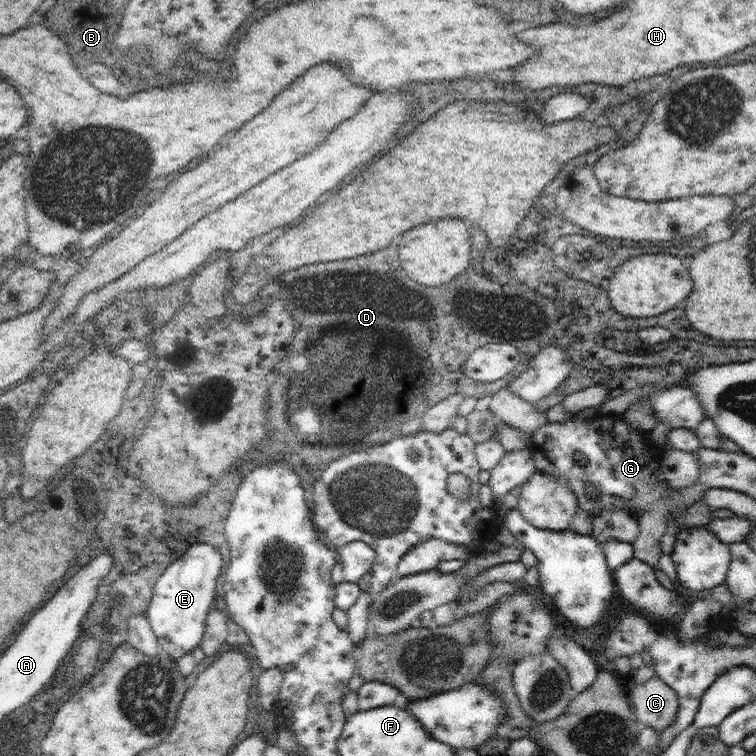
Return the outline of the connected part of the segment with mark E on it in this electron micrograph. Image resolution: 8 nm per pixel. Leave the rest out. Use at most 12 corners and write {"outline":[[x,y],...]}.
{"outline":[[192,546],[154,586],[146,618],[172,660],[201,645],[222,553]]}

